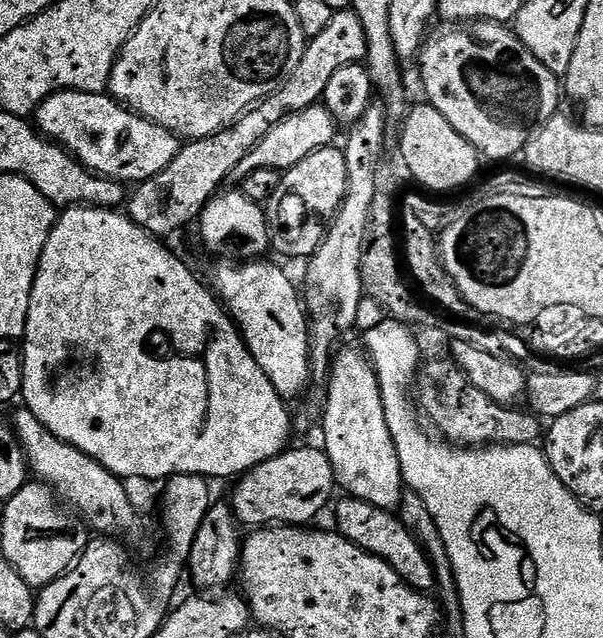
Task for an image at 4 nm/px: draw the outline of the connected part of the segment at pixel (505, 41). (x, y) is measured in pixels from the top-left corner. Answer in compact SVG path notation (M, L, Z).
M477 19L464 22L463 31L458 31L455 25L447 27L432 30L417 56L426 102L435 107L437 113L441 113L441 117L445 117L445 121L449 121L449 125L469 141L469 145L477 148L484 160L518 156L532 135L560 110L560 80L541 65L529 49L525 49L510 26L494 23L492 19Z

